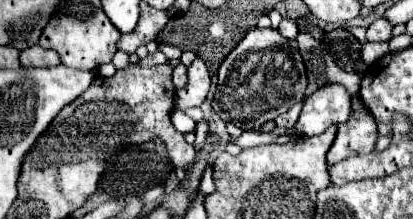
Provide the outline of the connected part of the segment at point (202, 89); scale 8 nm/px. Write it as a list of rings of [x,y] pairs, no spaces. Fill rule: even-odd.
[[[196,59],[188,67],[188,83],[184,89],[176,91],[176,109],[186,109],[186,107],[198,107],[210,89],[210,75],[202,59]]]

